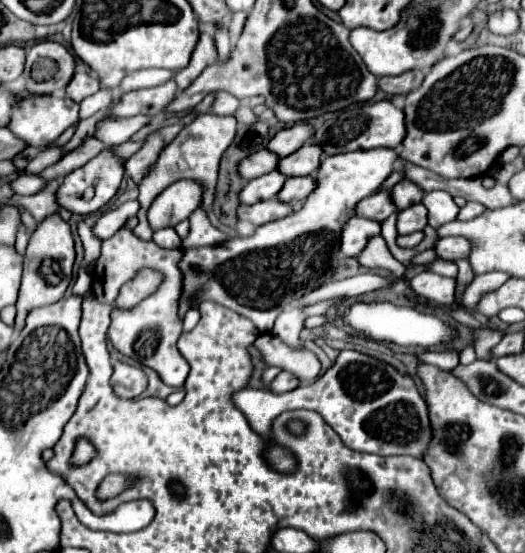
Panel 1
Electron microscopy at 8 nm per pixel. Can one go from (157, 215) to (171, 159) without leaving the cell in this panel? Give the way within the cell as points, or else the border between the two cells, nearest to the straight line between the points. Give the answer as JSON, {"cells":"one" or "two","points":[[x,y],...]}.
{"cells":"two","points":[[154,231],[148,221],[147,213],[149,206],[172,183],[183,178],[200,180],[202,185],[206,186],[201,206]]}

